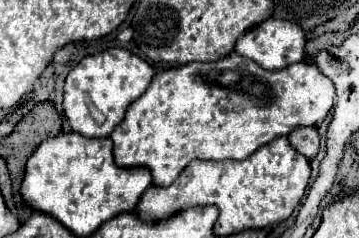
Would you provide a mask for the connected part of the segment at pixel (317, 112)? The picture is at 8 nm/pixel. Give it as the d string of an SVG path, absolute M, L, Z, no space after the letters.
M233 53L213 63L171 67L155 73L147 91L127 109L125 119L111 133L115 165L147 167L153 177L153 185L167 187L193 159L241 161L275 137L287 137L297 127L315 127L329 115L333 103L335 87L315 63L301 61L281 71L265 71L251 59Z

